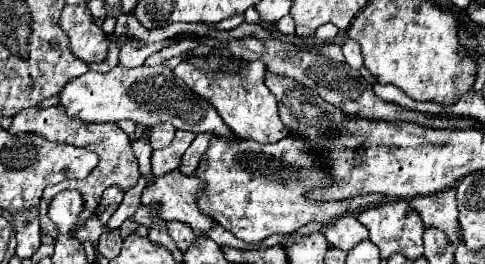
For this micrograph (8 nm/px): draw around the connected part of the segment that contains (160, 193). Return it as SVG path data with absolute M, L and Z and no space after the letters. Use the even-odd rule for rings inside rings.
M173 170L167 176L157 178L153 184L149 184L141 194L141 204L155 208L163 220L179 220L191 226L195 236L207 236L211 228L217 226L207 214L201 214L201 208L197 206L197 194L201 194L201 182L197 182L197 176L185 176L179 170Z

